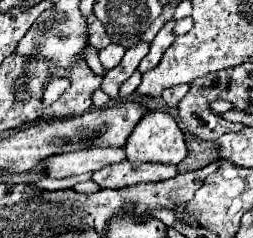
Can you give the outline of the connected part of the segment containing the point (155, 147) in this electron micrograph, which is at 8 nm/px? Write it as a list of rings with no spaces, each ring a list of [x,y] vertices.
[[[150,112],[136,124],[124,146],[130,164],[180,164],[188,156],[184,134],[166,112]]]

